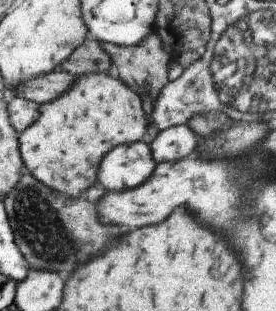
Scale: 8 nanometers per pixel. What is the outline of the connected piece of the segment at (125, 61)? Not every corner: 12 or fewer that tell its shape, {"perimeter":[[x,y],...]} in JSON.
{"perimeter":[[151,33],[139,44],[99,43],[119,79],[155,101],[171,57]]}

